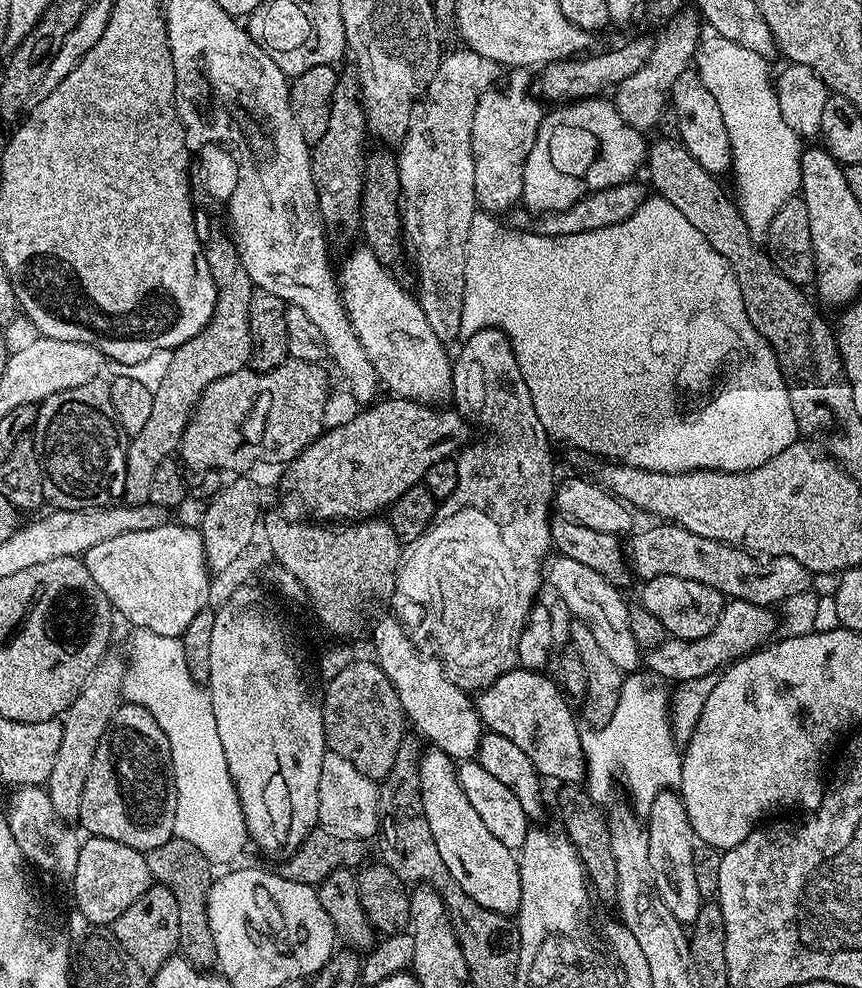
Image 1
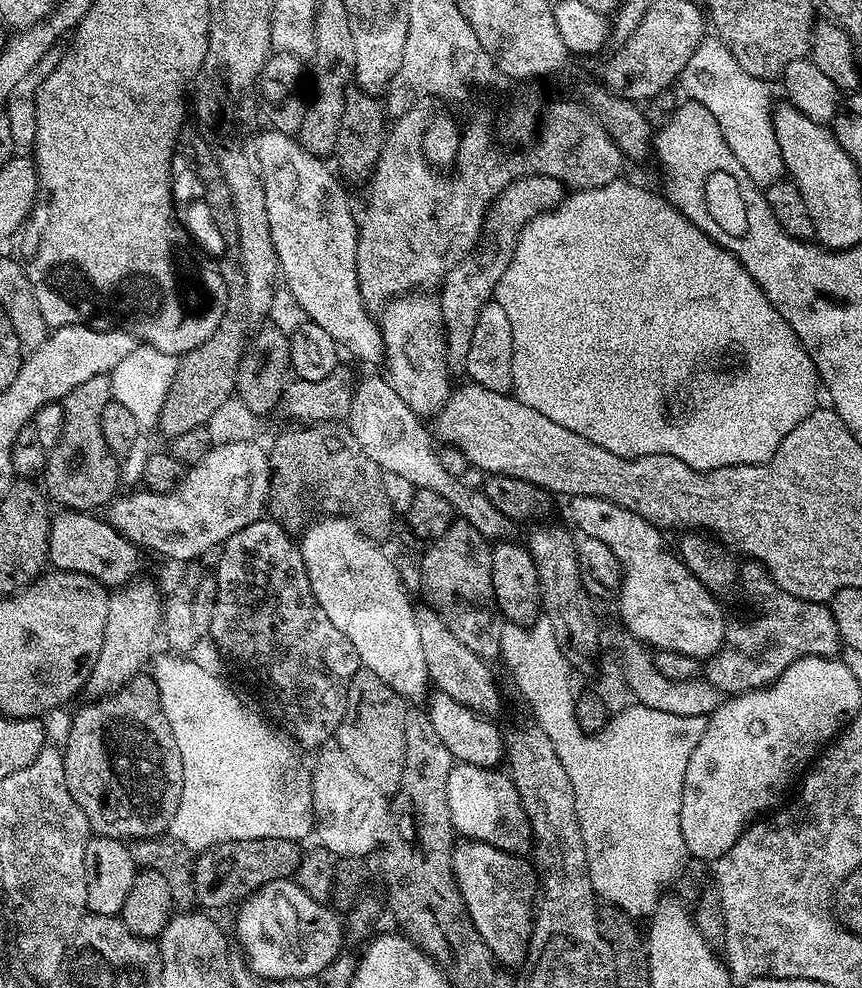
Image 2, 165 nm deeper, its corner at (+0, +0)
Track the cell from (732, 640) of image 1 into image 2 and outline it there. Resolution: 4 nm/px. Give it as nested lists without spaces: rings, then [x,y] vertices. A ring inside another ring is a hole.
[[[748,560],[740,564],[740,584],[742,592],[752,596],[752,608],[756,616],[744,620],[727,629],[724,634],[724,642],[714,655],[707,657],[702,668],[703,679],[708,680],[722,694],[739,694],[741,692],[753,692],[755,688],[765,688],[767,684],[773,684],[790,665],[803,656],[830,656],[835,657],[836,651],[841,651],[842,641],[838,634],[838,626],[834,622],[834,614],[827,603],[819,604],[802,598],[794,598],[794,594],[786,594],[770,578],[770,574],[757,560]]]

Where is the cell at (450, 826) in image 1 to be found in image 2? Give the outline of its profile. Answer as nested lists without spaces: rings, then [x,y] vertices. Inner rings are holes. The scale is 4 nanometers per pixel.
[[[467,838],[461,839],[452,849],[454,878],[466,902],[466,910],[478,934],[482,934],[482,942],[490,946],[490,954],[508,970],[519,969],[528,956],[534,905],[538,900],[538,873],[533,861],[524,859],[528,858]]]

